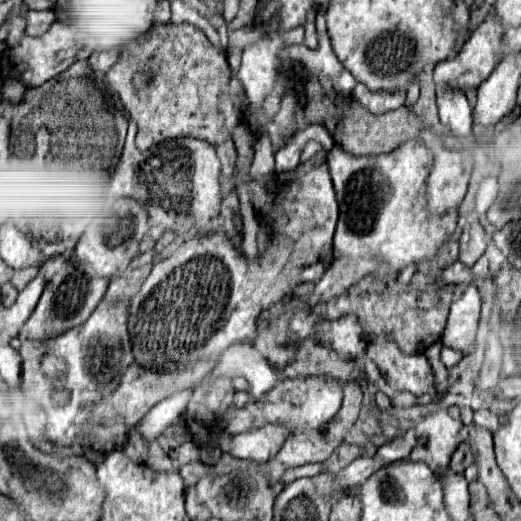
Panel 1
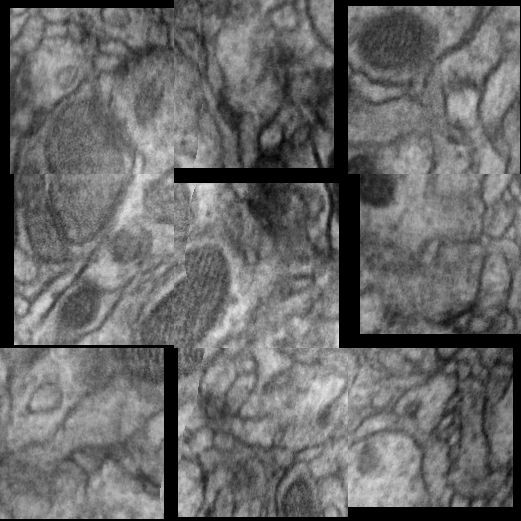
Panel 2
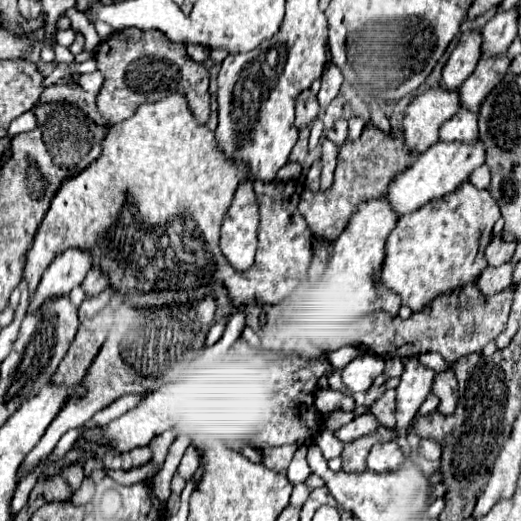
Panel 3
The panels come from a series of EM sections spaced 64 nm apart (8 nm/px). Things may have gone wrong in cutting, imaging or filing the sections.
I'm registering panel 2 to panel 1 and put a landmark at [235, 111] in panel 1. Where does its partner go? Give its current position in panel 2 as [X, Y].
[215, 94]

